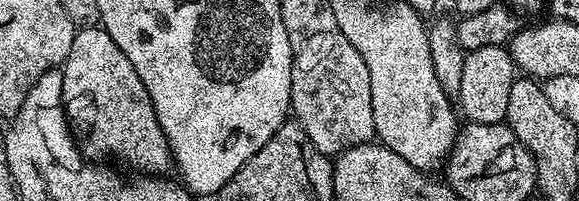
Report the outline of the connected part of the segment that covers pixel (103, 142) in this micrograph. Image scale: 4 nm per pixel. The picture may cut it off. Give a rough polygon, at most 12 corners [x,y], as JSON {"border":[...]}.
{"border":[[79,27],[60,68],[85,158],[171,170],[170,146],[132,61]]}

